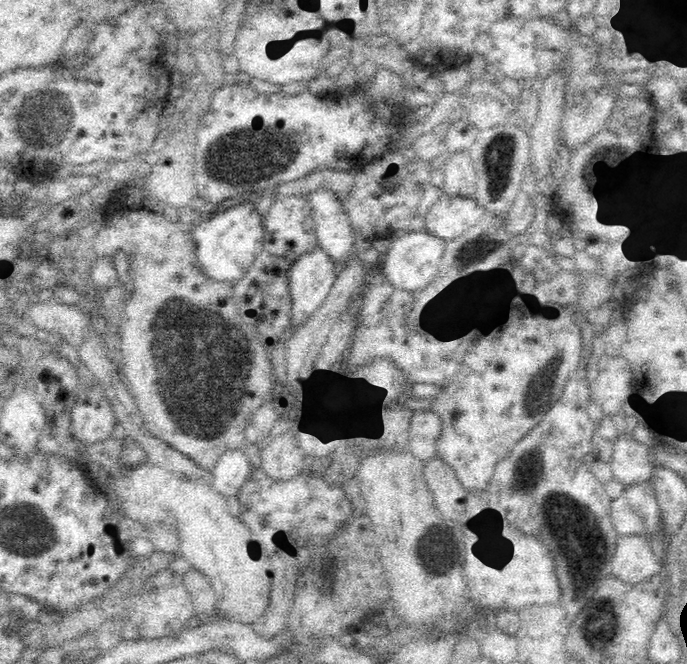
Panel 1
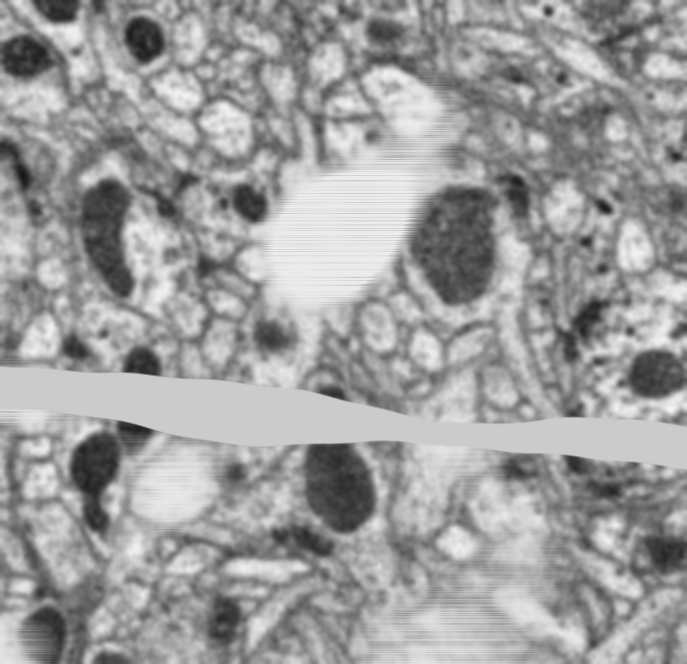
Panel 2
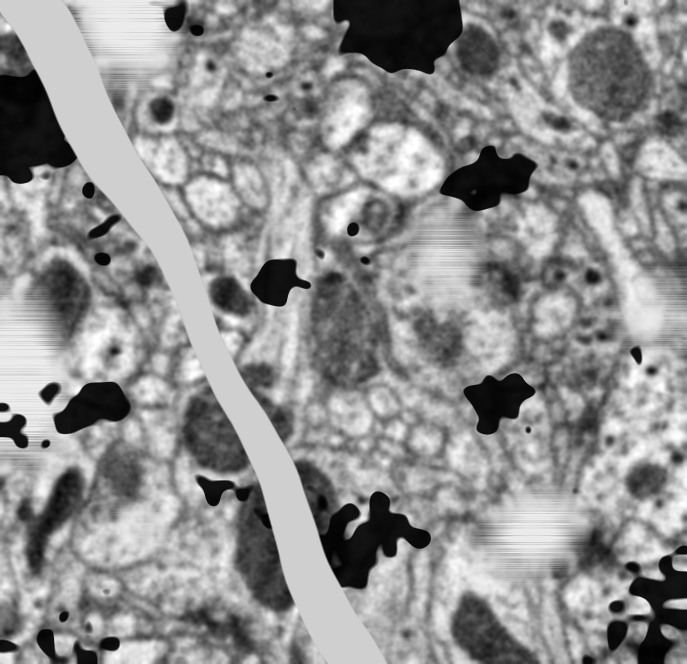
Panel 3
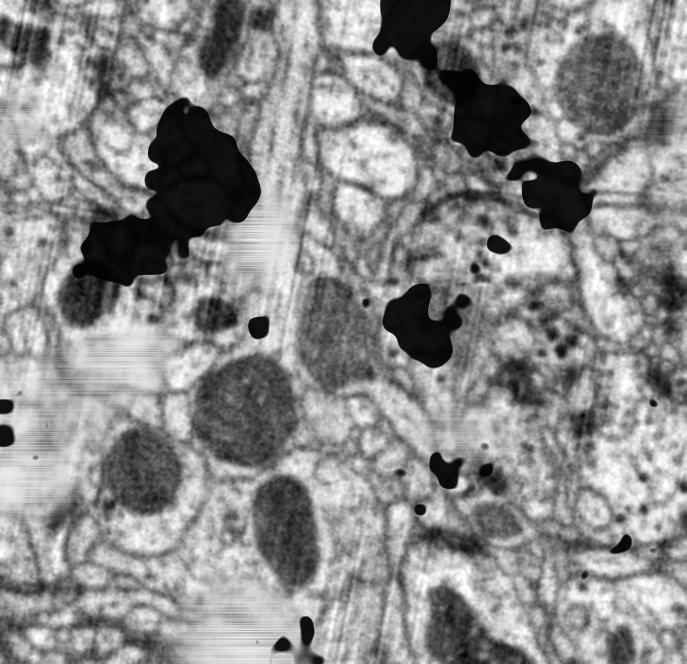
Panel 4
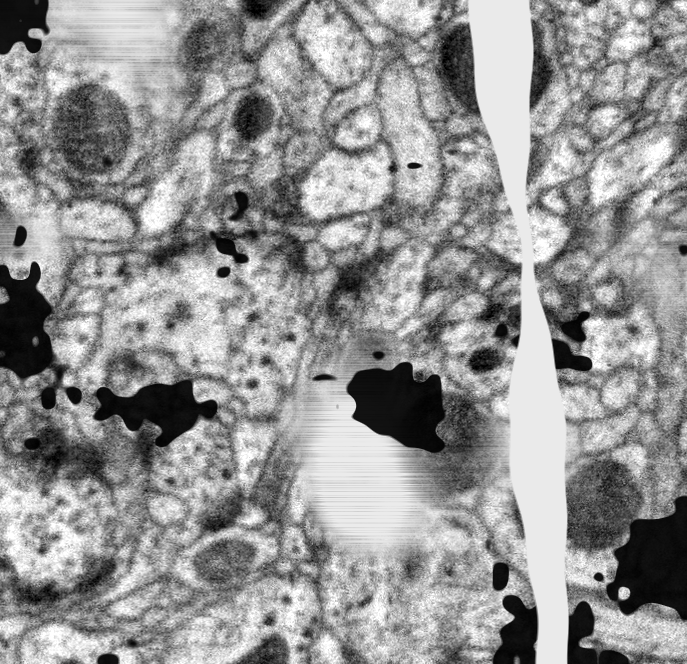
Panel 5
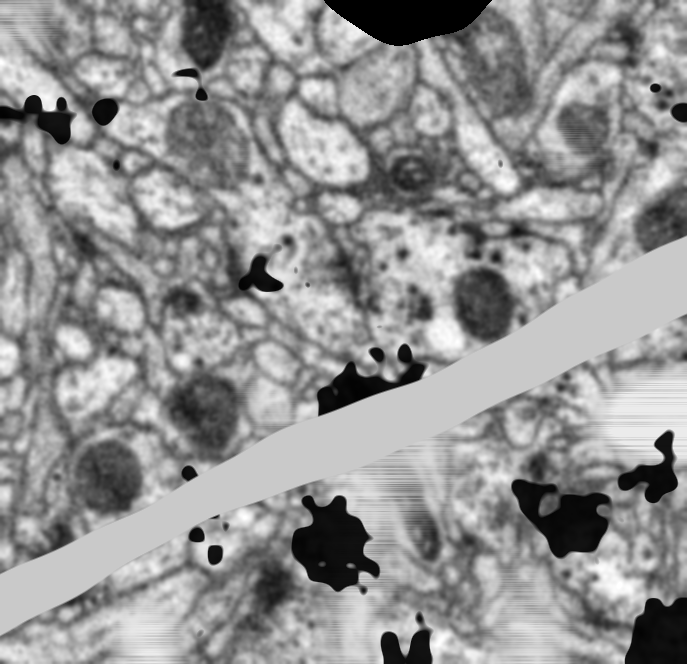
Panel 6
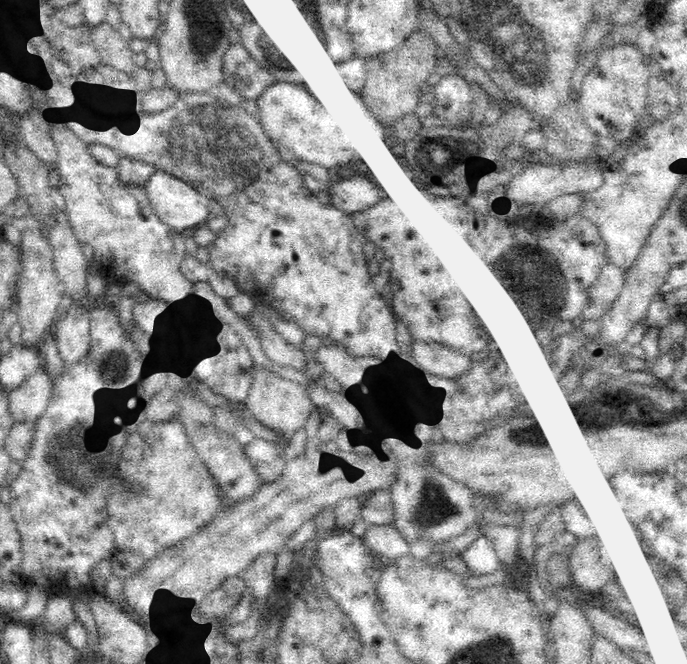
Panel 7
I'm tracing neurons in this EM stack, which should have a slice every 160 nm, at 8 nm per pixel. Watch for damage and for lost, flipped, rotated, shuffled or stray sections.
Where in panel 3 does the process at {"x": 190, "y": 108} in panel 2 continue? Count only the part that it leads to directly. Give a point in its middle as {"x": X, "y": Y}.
{"x": 166, "y": 160}

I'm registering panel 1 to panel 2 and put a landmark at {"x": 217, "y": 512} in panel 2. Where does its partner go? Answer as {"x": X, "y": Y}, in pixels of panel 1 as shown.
{"x": 456, "y": 598}

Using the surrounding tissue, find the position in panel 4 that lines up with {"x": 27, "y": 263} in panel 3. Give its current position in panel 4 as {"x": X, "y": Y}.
{"x": 56, "y": 248}

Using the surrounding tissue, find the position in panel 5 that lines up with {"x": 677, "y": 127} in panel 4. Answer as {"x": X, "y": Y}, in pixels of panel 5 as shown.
{"x": 16, "y": 170}

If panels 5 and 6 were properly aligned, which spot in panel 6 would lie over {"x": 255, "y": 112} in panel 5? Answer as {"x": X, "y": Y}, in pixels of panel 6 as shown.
{"x": 430, "y": 90}

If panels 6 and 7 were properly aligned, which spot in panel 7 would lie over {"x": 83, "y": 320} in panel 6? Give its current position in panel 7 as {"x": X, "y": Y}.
{"x": 99, "y": 331}

